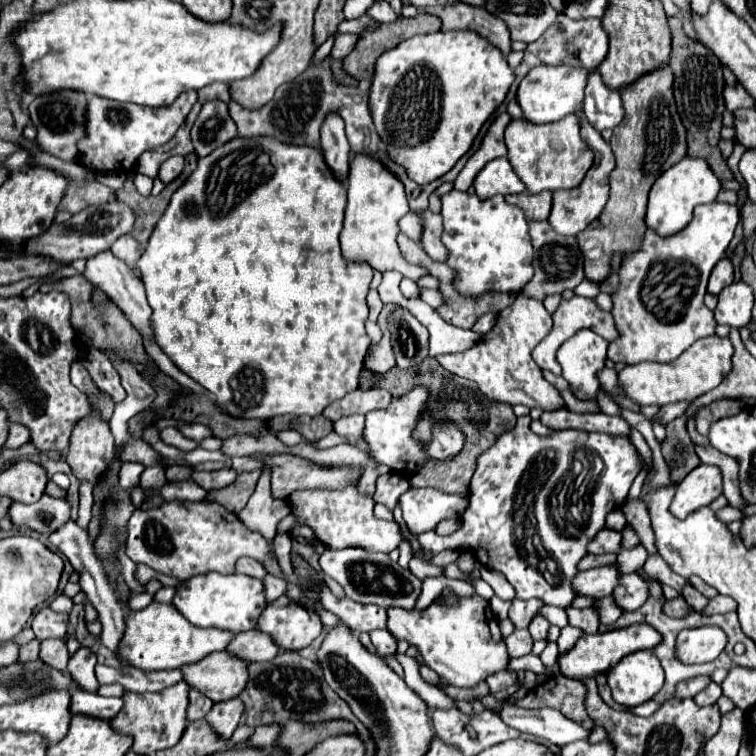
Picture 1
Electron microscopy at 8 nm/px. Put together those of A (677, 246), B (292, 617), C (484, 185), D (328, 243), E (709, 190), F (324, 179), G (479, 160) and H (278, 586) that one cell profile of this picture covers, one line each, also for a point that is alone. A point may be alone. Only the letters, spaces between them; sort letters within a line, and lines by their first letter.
A
B
C
D F
E
G
H

